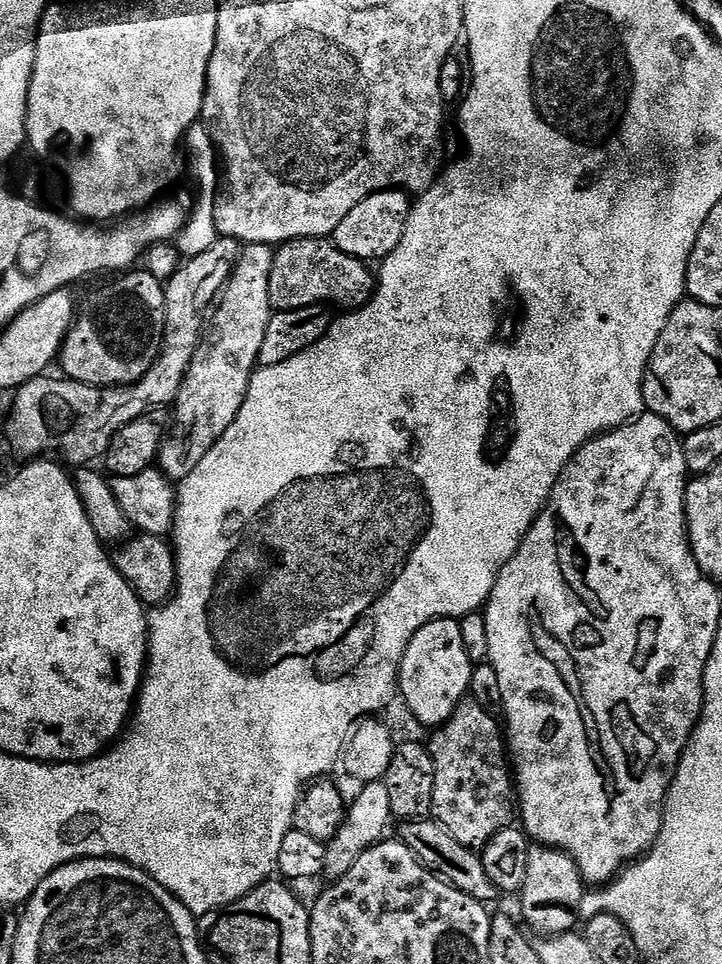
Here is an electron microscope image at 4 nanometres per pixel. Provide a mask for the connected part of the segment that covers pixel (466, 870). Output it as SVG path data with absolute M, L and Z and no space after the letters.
M435 819L410 820L399 826L401 828L398 839L414 854L414 858L418 858L418 862L422 862L422 866L430 869L437 878L481 902L489 902L488 900L498 896L498 889L486 875L486 866L482 866L480 852L475 848L462 846L462 842L458 842L458 838L454 838L454 834L446 831Z

